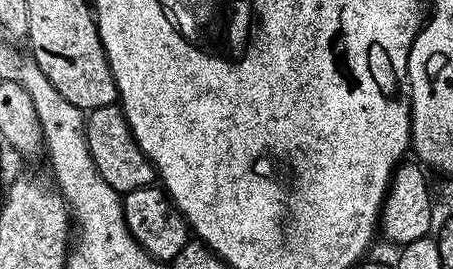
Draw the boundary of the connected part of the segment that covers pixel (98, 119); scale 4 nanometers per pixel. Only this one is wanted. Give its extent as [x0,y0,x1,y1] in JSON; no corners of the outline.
[85,104,155,195]

